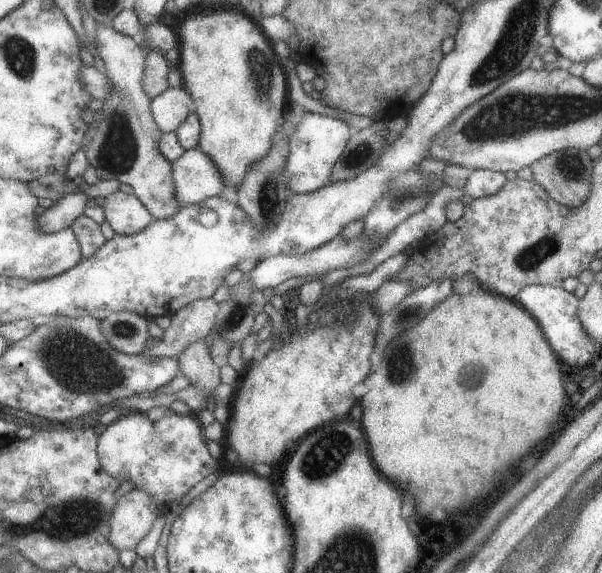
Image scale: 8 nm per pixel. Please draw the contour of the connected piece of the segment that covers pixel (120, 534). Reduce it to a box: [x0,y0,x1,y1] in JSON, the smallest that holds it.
[107,489,162,552]

